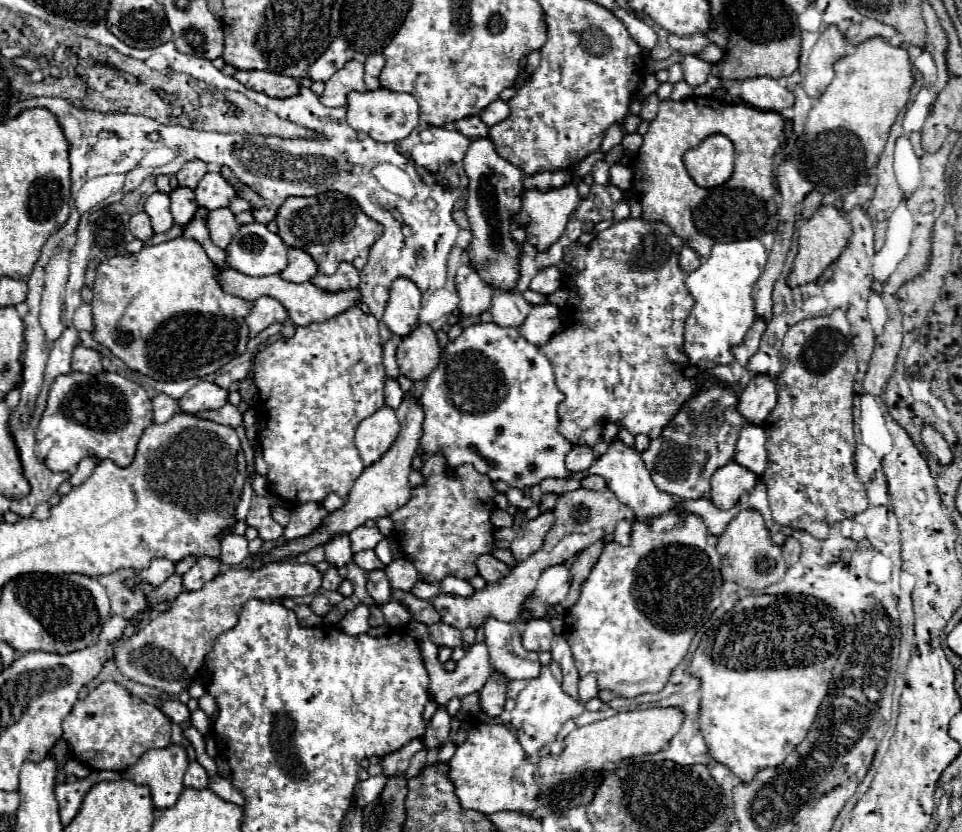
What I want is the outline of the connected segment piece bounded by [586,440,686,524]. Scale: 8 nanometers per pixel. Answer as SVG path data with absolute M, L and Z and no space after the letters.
M614 440L614 442L610 444L608 452L606 452L604 456L600 456L586 472L588 472L588 474L598 474L598 476L602 476L602 478L606 480L608 488L616 494L616 498L618 498L620 502L624 502L626 506L630 506L630 508L634 510L634 514L636 514L636 520L640 520L640 522L650 524L654 518L658 518L658 516L662 516L662 514L666 514L666 512L672 512L672 510L678 512L680 518L686 516L682 502L674 500L668 492L656 488L656 484L654 484L652 478L650 478L648 468L644 466L644 462L642 462L642 458L640 458L640 452L636 452L634 448L624 446L622 440Z

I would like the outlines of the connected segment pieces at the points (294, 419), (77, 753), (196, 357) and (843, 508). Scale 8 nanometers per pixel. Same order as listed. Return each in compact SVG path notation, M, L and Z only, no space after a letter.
M352 306L340 314L336 314L334 318L326 320L326 322L312 322L306 326L298 326L292 338L278 338L274 342L270 342L266 348L262 348L256 358L254 358L254 370L256 370L256 386L260 392L260 402L256 404L256 418L258 418L258 426L260 426L260 446L262 446L262 454L264 460L268 464L268 490L280 498L284 498L286 504L304 504L304 502L318 502L322 504L324 498L328 494L338 494L340 498L348 498L348 492L352 488L352 482L362 474L364 470L364 462L356 450L354 444L354 432L356 426L368 418L370 414L374 414L376 410L380 410L384 406L384 382L386 382L386 374L384 374L384 366L382 366L382 344L380 344L380 336L378 336L378 320L372 314L362 312L360 306Z
M102 682L86 698L76 700L70 714L62 720L62 738L68 742L74 758L92 770L124 772L146 750L170 746L170 724L170 718L154 704L132 696L118 682Z
M180 236L156 246L144 246L138 254L114 256L98 266L92 290L92 338L106 346L130 370L154 380L176 382L208 376L246 350L248 326L244 326L244 314L248 314L252 304L226 294L220 288L216 280L216 266L196 240Z
M834 310L830 316L808 318L794 324L780 348L782 372L776 378L778 404L762 424L766 432L768 466L764 472L764 484L768 488L768 500L772 518L778 526L792 530L804 530L814 538L826 538L830 526L860 514L868 508L868 496L864 484L854 472L854 432L852 432L852 400L854 400L854 376L856 356L850 336L850 324L842 310Z

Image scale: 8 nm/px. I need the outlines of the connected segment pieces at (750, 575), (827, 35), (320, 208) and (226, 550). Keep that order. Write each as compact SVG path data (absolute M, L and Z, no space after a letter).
M742 510L726 528L726 532L718 538L716 544L718 554L722 556L720 574L724 580L736 582L748 590L762 590L770 584L776 584L786 574L786 562L782 558L780 546L770 540L770 532L764 526L764 520L756 510Z
M828 26L810 52L808 66L802 76L804 92L812 98L822 96L834 78L834 70L832 70L834 62L846 54L848 54L846 38L840 34L836 26Z
M328 192L312 198L288 198L276 214L278 234L290 248L308 252L320 274L334 274L340 262L352 262L360 252L368 250L382 234L382 226L368 218L352 198L340 192Z
M228 534L222 540L222 554L220 554L220 562L228 564L228 566L238 566L244 562L244 558L248 556L248 540L244 536L236 536L236 534Z

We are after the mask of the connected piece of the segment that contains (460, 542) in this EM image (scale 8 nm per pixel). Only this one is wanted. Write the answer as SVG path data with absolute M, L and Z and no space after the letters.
M422 454L422 458L424 458L422 474L426 476L426 484L414 488L412 498L402 508L392 512L396 538L400 542L404 556L416 566L422 580L440 582L446 576L458 576L462 580L468 580L476 576L476 558L480 554L490 554L494 550L492 542L494 526L490 524L490 514L494 510L492 496L496 494L496 490L492 488L492 480L476 472L472 466L460 466L456 468L456 476L448 476L444 472L446 468L444 458L432 454Z

